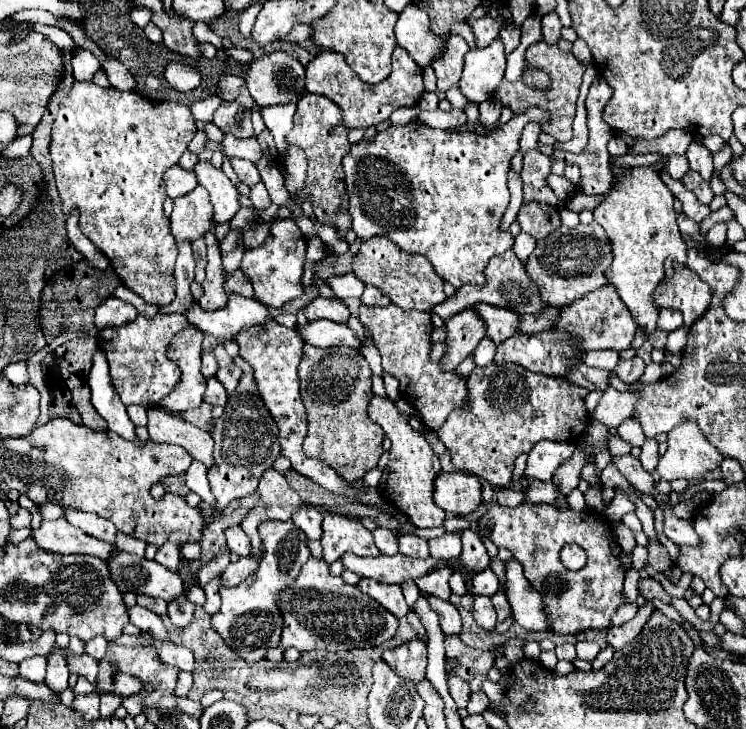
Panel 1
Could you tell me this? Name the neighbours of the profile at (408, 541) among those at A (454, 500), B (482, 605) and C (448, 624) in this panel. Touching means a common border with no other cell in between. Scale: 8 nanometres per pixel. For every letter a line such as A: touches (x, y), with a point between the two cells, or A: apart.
A: apart
B: apart
C: apart

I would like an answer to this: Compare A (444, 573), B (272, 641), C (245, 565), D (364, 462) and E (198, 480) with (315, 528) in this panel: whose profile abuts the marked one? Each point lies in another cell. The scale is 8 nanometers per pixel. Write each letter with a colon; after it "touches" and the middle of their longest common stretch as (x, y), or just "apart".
A: apart
B: touches (299, 528)
C: apart
D: apart
E: apart

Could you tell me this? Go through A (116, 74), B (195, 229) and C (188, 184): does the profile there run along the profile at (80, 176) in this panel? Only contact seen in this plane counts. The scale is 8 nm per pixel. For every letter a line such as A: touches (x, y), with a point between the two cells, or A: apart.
A: touches (122, 91)
B: touches (170, 230)
C: touches (163, 179)

